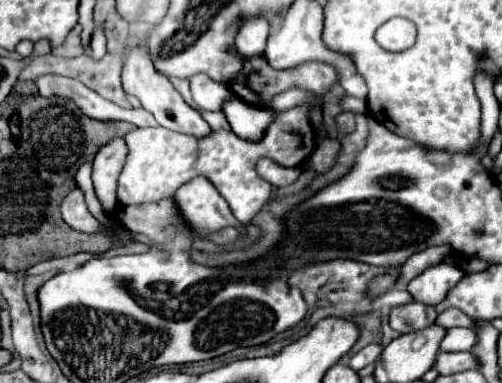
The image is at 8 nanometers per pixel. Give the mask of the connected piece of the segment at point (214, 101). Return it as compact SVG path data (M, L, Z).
M202 73L190 78L190 88L200 110L222 110L224 102L232 96L232 90L226 84L212 82L212 78Z

